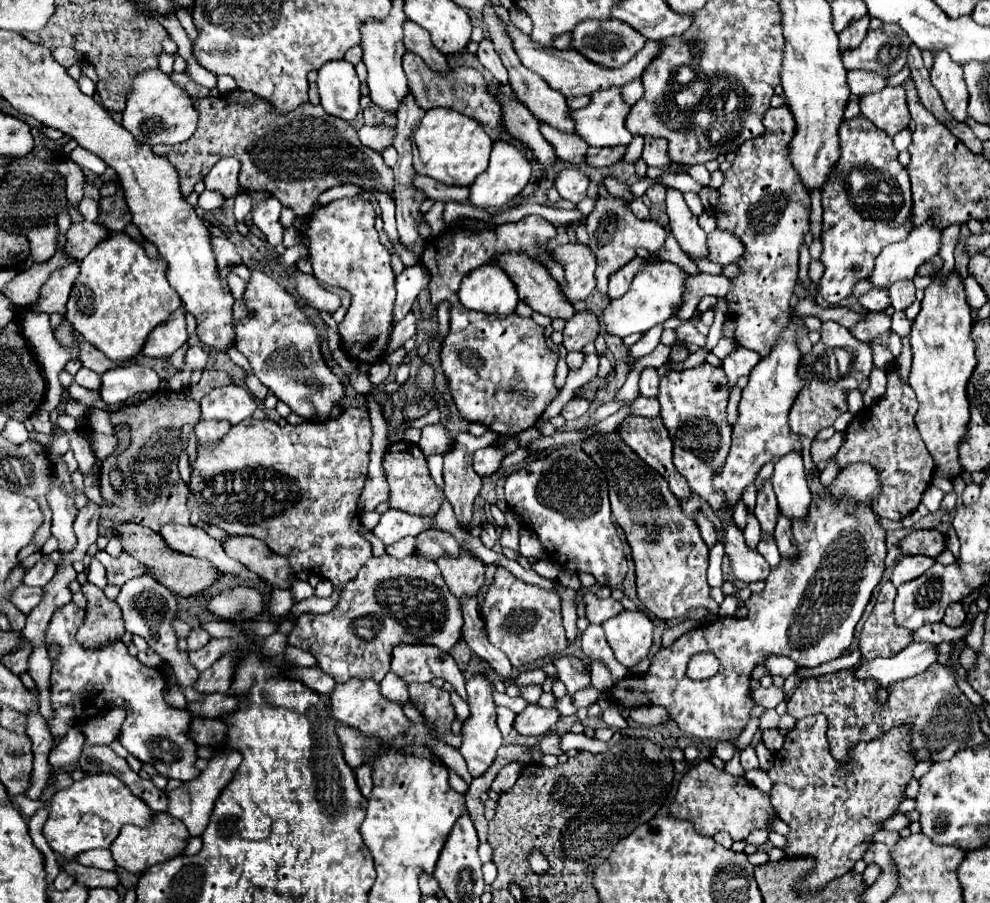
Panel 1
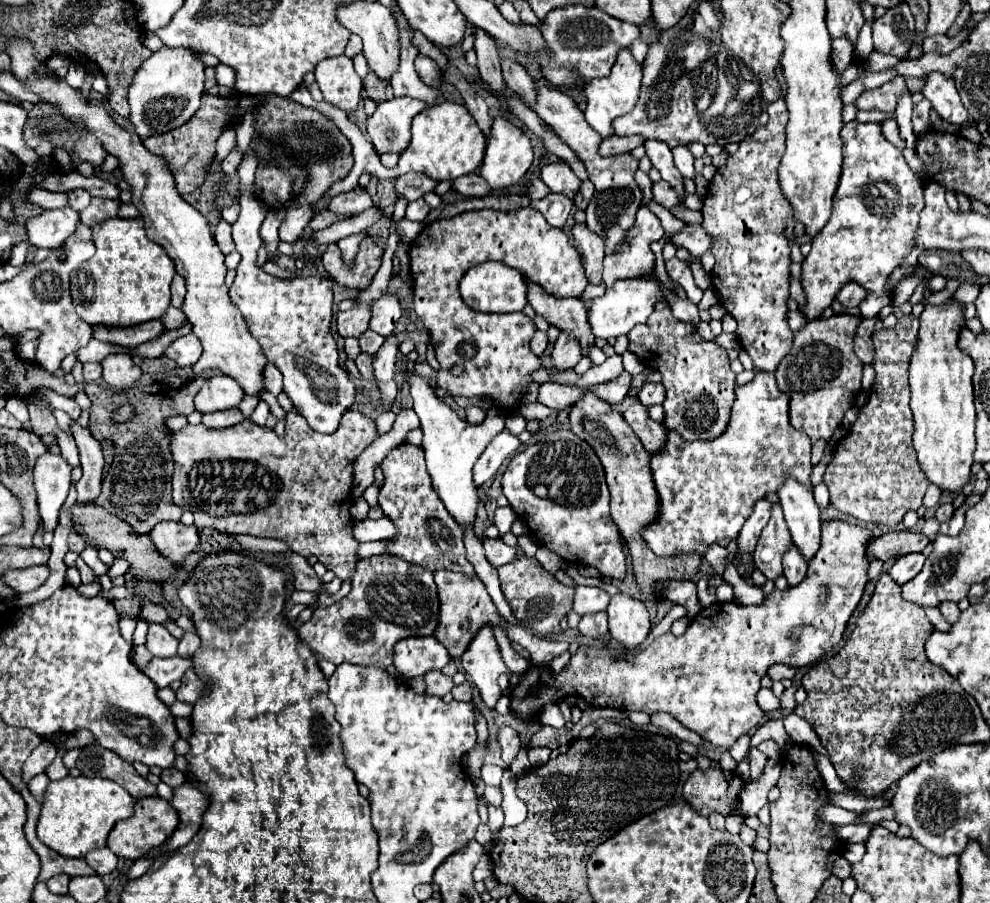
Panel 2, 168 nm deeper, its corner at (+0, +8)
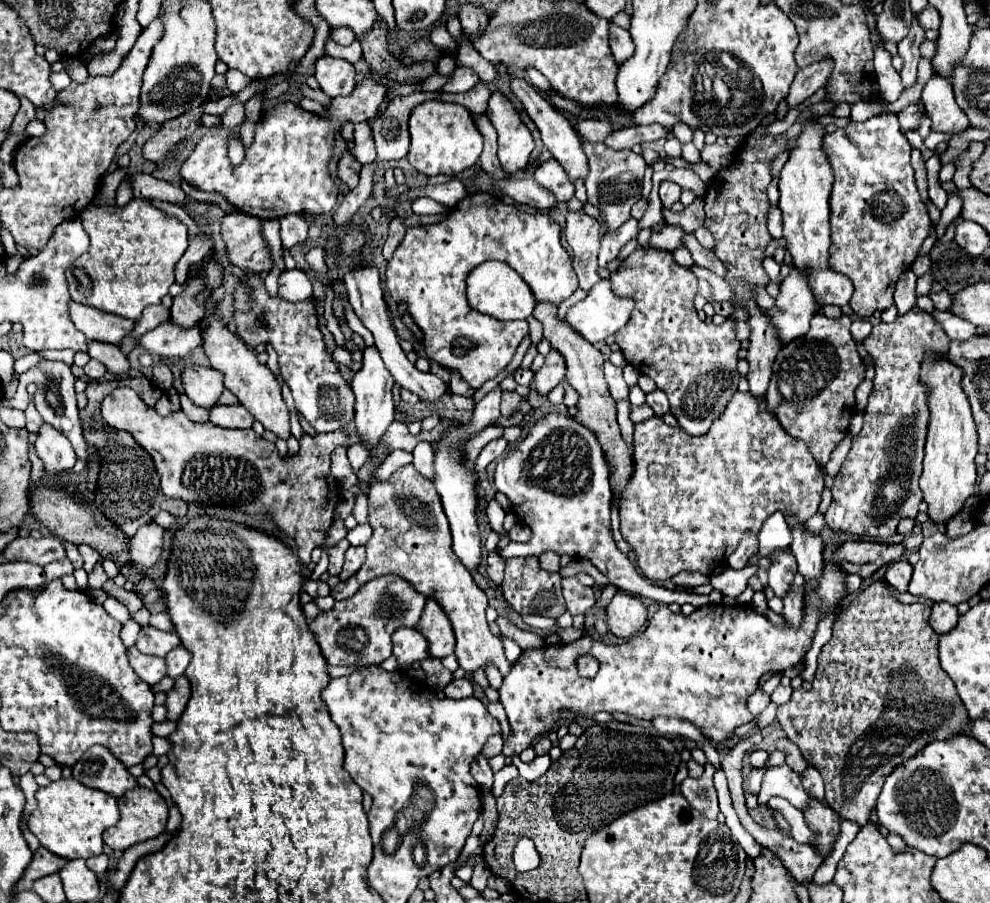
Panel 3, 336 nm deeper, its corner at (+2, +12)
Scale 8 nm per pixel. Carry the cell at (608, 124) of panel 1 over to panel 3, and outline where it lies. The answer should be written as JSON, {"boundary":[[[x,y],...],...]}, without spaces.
{"boundary":[[[610,23],[610,49],[618,65],[624,63],[634,53],[634,43],[632,43],[630,33],[614,23]]]}

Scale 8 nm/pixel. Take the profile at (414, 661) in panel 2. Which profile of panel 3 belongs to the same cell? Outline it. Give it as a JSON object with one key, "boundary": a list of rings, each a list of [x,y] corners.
{"boundary":[[[400,627],[392,635],[393,655],[398,659],[398,665],[402,669],[408,669],[412,663],[426,659],[428,653],[428,643],[426,639],[416,631],[408,627]]]}

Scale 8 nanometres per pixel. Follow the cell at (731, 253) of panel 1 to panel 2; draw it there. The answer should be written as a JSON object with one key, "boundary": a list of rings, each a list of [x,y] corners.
{"boundary":[[[684,225],[684,229],[670,237],[670,241],[676,247],[688,249],[694,257],[704,255],[708,249],[712,249],[712,237],[704,231],[702,225]]]}

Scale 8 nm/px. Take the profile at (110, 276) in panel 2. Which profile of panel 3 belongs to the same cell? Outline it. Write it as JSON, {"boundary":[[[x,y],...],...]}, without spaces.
{"boundary":[[[132,199],[124,207],[90,205],[80,217],[90,237],[90,249],[76,261],[74,267],[66,271],[70,297],[106,313],[114,313],[132,321],[140,319],[142,309],[148,305],[158,305],[174,283],[174,267],[188,249],[188,227],[178,217],[156,209],[148,199]]]}

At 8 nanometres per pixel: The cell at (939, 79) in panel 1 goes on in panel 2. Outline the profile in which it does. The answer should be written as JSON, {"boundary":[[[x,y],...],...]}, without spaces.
{"boundary":[[[928,75],[924,97],[932,103],[932,107],[938,111],[942,119],[948,123],[964,125],[970,121],[966,107],[960,101],[960,95],[956,91],[956,81],[948,79],[946,75]]]}

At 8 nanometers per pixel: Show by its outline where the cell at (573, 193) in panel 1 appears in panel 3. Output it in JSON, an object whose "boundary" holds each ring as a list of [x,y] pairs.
{"boundary":[[[548,159],[544,161],[536,173],[534,179],[538,185],[542,185],[544,189],[552,191],[556,195],[558,201],[568,201],[574,195],[574,185],[570,185],[566,171],[562,169],[562,165],[556,159]]]}

